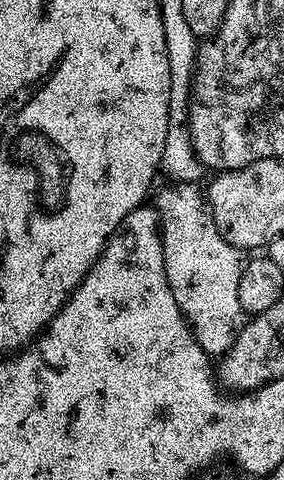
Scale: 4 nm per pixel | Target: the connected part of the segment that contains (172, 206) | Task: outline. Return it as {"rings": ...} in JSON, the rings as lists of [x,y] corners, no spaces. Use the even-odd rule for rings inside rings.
{"rings":[[[168,182],[152,200],[162,227],[164,246],[164,270],[168,274],[168,286],[176,306],[180,306],[194,337],[206,355],[220,358],[232,346],[234,337],[244,323],[240,306],[240,274],[234,268],[242,268],[244,256],[220,234],[210,213],[203,189],[198,184]],[[218,268],[230,268],[226,276],[218,276]]]}

